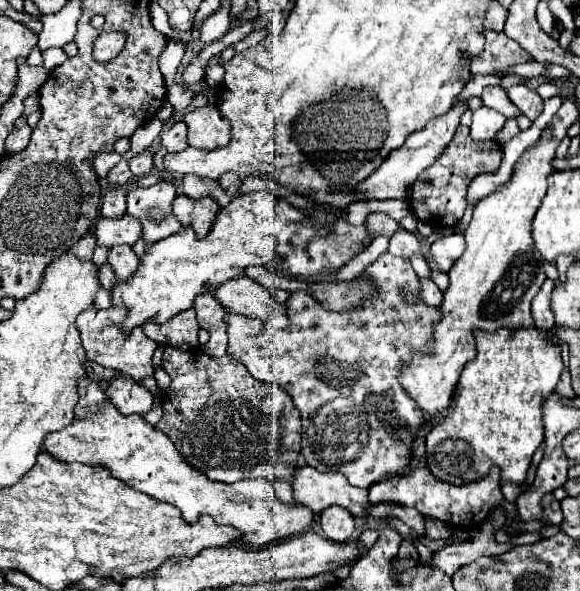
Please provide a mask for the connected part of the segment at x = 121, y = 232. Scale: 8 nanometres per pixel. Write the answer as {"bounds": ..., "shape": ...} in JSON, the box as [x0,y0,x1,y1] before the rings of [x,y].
{"bounds":[95,214,141,248],"shape":[[[125,214],[121,218],[99,218],[95,224],[95,236],[97,244],[103,244],[107,248],[115,244],[129,244],[133,246],[135,240],[141,238],[141,224],[131,214]]]}

